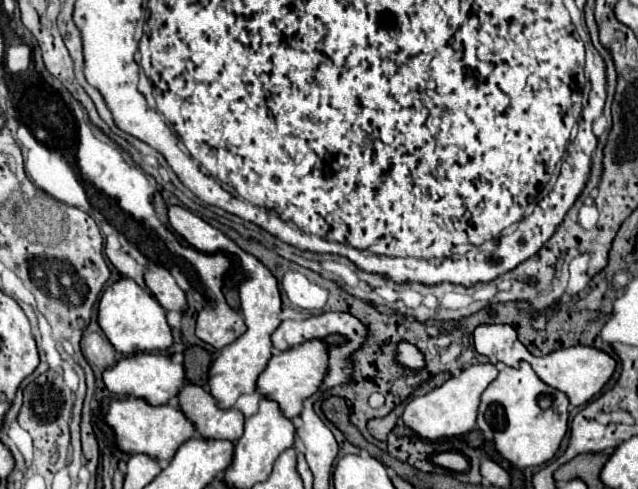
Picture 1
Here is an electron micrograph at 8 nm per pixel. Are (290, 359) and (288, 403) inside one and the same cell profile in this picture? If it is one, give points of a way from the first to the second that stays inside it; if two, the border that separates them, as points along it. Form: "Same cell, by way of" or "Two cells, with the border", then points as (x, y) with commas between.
Same cell, by way of (285, 381)

